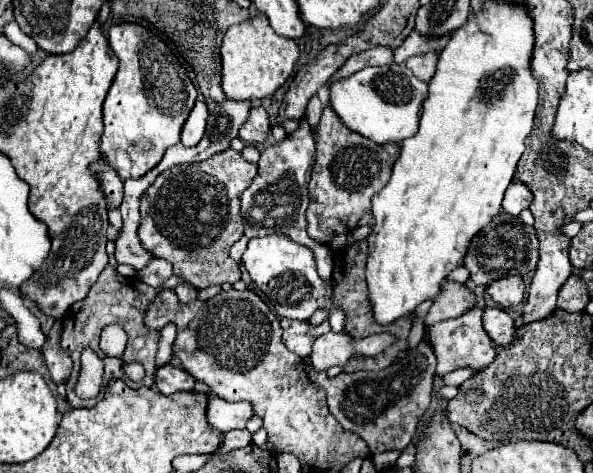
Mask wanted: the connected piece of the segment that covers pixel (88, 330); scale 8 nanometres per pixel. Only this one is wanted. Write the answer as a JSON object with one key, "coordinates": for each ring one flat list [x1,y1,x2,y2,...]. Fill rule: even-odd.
{"coordinates":[[109,258,109,266,101,272,101,276,97,278,97,282,91,286,87,298,83,298,81,302,75,302,63,316,63,334,61,334,61,346,63,350,73,358,73,372,71,372,71,378,67,382,67,400,73,408,91,408,95,406,93,400,81,400,77,398,75,394,75,382,77,382,77,376,79,376,79,356,85,348,91,348,93,352,99,354,99,358,103,358,105,362,105,376,103,376,103,386,107,386,109,382,113,380,127,380,127,384,131,384,131,388,139,388,139,386,145,386,145,388,151,388,153,382,155,382,155,354,157,354,157,348,159,348,159,330,149,330,145,326,145,310,149,306,149,302,153,302,153,298,157,296,157,290,151,288,151,286,145,286,145,282,141,282,139,278,129,278,129,276,121,276,117,272,117,260,115,258],[109,324,119,324,127,336,129,336,129,342,127,342,127,348,125,348,125,354,123,358,109,358,109,356,103,356,101,350,99,350,99,334,105,326],[125,362,141,362,145,366,145,378,141,382,131,382,121,366]]}

